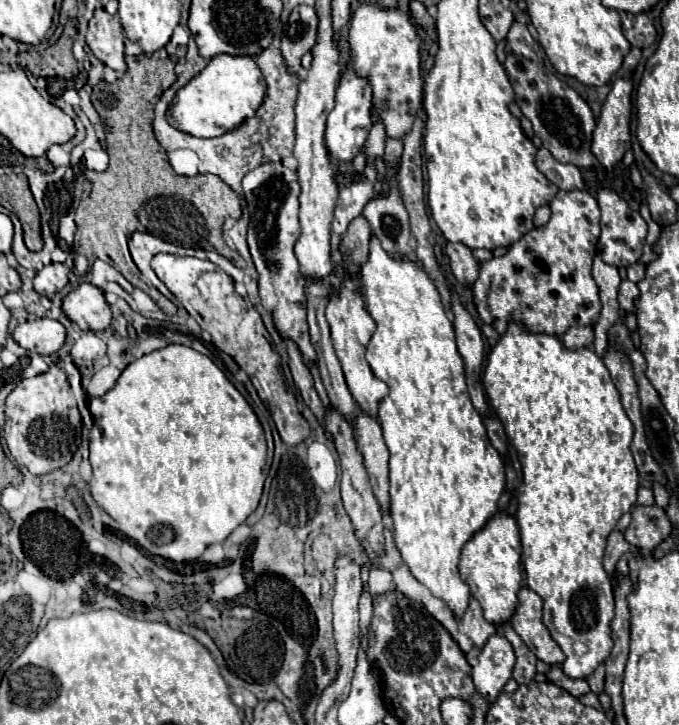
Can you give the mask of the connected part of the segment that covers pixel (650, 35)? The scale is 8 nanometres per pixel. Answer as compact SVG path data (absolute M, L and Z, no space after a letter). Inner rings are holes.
M622 14L622 32L636 48L646 48L656 40L656 28L646 14Z

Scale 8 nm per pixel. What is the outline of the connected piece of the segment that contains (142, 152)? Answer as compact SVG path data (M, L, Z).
M145 54L126 55L125 60L127 70L122 78L114 84L102 80L94 86L92 92L92 104L100 114L106 130L110 166L102 174L88 169L84 173L84 191L75 212L77 230L72 249L84 255L90 265L95 260L108 264L106 282L100 288L105 293L109 292L104 290L104 286L112 282L107 280L111 267L115 267L131 284L140 285L140 280L135 278L141 273L128 248L129 237L136 231L148 230L150 234L184 248L216 250L236 266L244 268L242 256L230 250L222 240L224 220L238 220L242 216L240 196L228 184L222 184L218 176L198 174L188 178L176 174L168 162L166 150L154 136L154 104L158 96L176 82L175 63L170 58L162 60Z

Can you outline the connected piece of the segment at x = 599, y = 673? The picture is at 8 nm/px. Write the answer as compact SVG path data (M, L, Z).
M600 664L588 678L588 684L590 684L590 690L594 694L600 694L604 690L604 664Z

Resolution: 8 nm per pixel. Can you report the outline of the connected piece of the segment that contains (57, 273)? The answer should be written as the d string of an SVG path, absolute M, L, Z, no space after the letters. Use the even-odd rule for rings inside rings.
M48 264L44 266L36 278L34 278L34 290L40 296L52 298L56 292L60 292L68 284L68 268L64 264Z

